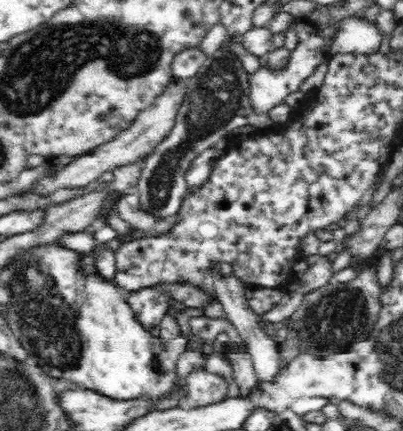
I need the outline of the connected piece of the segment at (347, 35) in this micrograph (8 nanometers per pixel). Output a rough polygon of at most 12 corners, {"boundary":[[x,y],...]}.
{"boundary":[[344,19],[328,54],[378,51],[383,36],[364,19]]}

